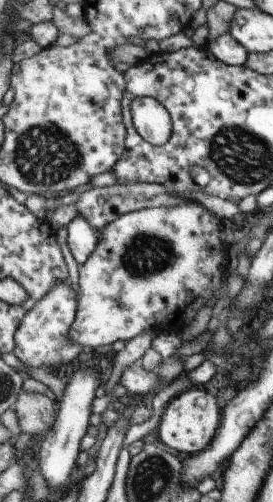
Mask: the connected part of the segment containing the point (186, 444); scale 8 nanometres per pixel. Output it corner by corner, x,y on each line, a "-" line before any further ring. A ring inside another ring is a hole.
187,389
172,396
170,402
161,415
156,430
159,440
176,453
194,453
202,451
210,441
214,431
218,429
218,407
212,395
200,389

